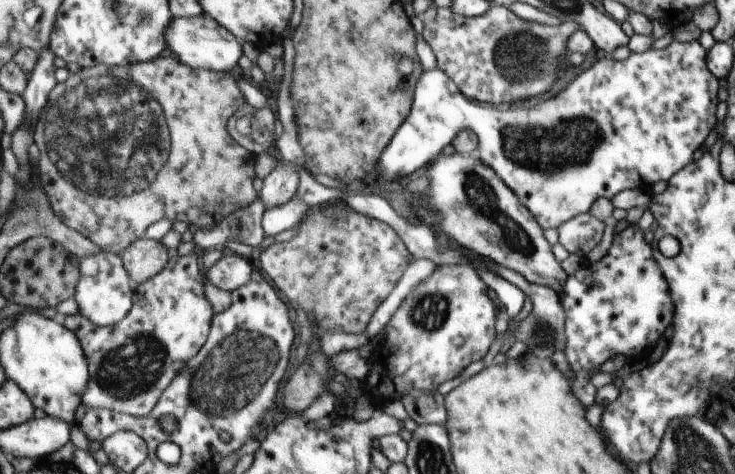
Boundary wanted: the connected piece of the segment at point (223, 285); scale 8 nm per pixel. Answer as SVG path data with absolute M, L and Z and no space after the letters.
M226 251L209 270L205 270L205 276L217 288L232 292L252 280L256 269L251 263L249 258Z

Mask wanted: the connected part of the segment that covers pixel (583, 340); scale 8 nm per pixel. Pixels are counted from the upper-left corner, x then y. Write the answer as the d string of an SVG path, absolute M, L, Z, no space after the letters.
M629 225L623 231L614 233L612 243L607 253L597 262L590 263L585 258L574 274L567 277L565 286L558 294L564 310L564 333L566 343L562 351L571 370L573 378L569 378L572 393L586 408L593 404L595 388L587 382L587 374L595 372L601 362L607 358L622 354L625 357L638 355L643 348L653 348L655 342L663 336L667 324L673 318L673 301L668 290L667 279L656 263L655 256L651 256L649 244L643 240L643 232L637 225Z

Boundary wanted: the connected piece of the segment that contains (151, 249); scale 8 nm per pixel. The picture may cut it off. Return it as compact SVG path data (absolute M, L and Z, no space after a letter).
M136 240L121 254L135 285L156 277L170 261L167 247L160 240Z

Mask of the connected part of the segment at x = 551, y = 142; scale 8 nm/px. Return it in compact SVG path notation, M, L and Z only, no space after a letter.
M672 41L668 46L660 50L651 50L650 48L642 53L632 53L627 59L617 61L610 56L597 60L589 68L582 70L577 77L559 94L535 104L533 108L509 108L501 110L489 104L482 104L468 99L461 94L459 87L442 71L439 67L423 71L416 80L416 88L413 92L412 108L407 117L404 118L403 124L396 130L395 136L388 142L387 148L380 154L380 160L376 162L376 186L394 188L397 183L405 181L422 172L425 166L428 166L439 152L453 140L453 137L461 129L471 129L476 134L477 144L475 150L476 159L485 166L491 167L503 182L516 194L521 204L533 215L533 218L540 223L544 229L557 229L561 223L576 217L578 214L585 214L595 204L598 198L614 200L618 192L625 189L640 189L639 184L653 184L657 181L668 182L673 176L685 165L691 162L693 152L701 146L705 136L711 132L715 126L715 104L717 104L717 80L712 71L705 68L705 50L699 46L698 41L688 43L678 43Z

